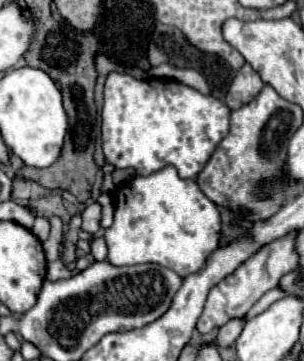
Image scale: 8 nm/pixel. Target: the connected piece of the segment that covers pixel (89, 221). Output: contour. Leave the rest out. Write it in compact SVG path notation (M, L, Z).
M92 202L90 206L86 206L86 210L82 212L82 230L90 234L98 232L100 216L102 216L102 206L98 202Z

